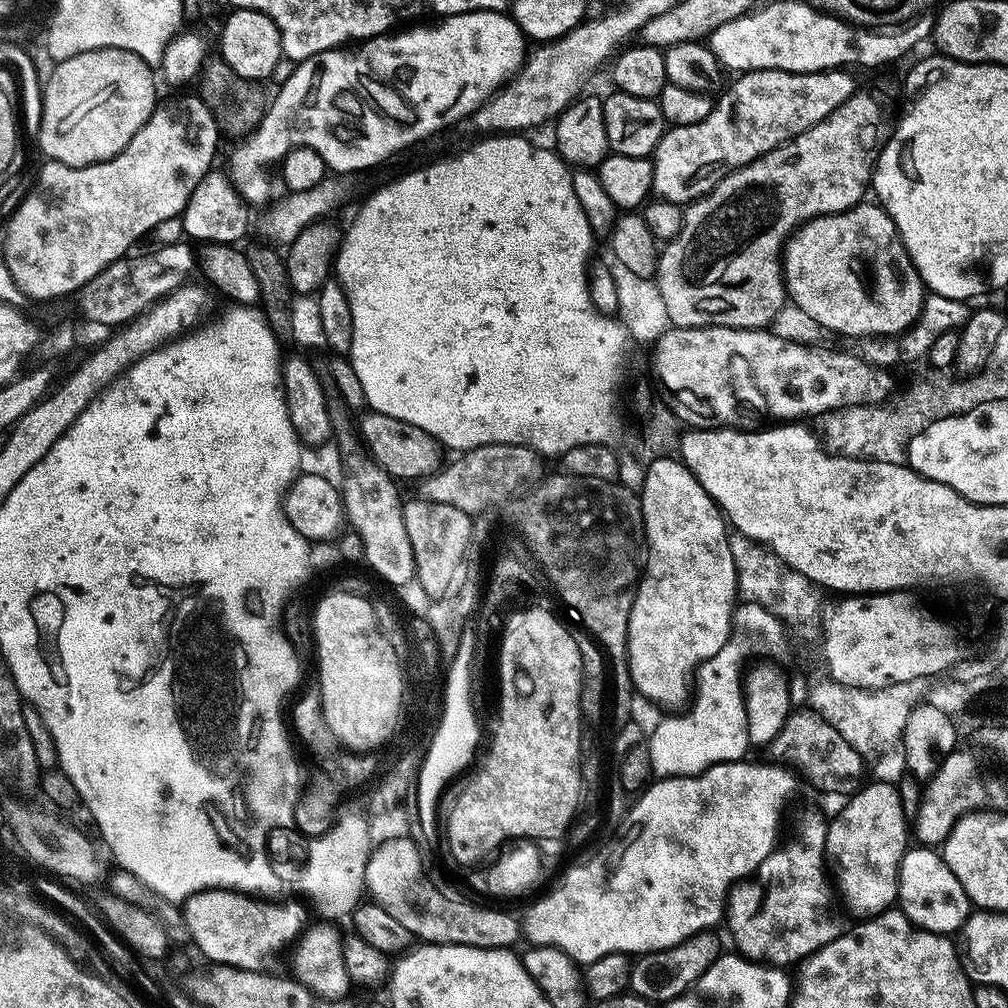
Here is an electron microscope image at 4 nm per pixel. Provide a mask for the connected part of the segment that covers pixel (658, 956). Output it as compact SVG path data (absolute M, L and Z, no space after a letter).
M712 930L695 932L680 944L675 944L673 948L643 953L632 966L631 991L649 1002L667 1002L685 995L691 989L688 987L702 979L706 970L710 970L712 963L722 955L720 940L716 934Z

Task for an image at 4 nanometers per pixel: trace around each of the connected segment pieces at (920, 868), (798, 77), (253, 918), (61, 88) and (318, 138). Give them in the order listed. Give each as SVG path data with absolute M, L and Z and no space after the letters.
M912 846L905 851L900 863L900 879L896 882L896 894L899 911L906 914L906 918L911 924L924 928L927 932L959 933L970 915L970 901L966 890L962 890L962 882L958 882L958 878L954 878L954 870L950 870L950 866L946 866L943 855L928 846Z
M848 70L827 72L745 72L719 93L710 114L690 126L665 131L651 157L652 187L661 200L681 206L712 192L732 172L753 164L780 144L822 122L854 91Z
M211 888L205 892L195 892L182 904L182 924L188 927L194 943L200 947L205 961L213 964L228 964L232 968L250 969L257 971L263 964L262 960L284 942L295 941L303 929L302 912L296 906L286 906L266 900L251 897L221 888Z
M99 48L74 58L66 58L55 65L48 80L43 81L43 108L41 110L40 148L48 160L57 160L66 166L81 168L109 160L124 152L134 136L142 130L152 112L158 107L156 100L157 73L153 65L147 64L138 54L117 48Z
M503 11L463 12L457 16L443 17L436 23L440 24L432 24L429 28L408 28L405 32L393 31L391 34L373 36L372 39L363 41L359 46L331 48L328 52L314 54L310 58L299 61L294 74L290 74L290 79L285 84L279 85L277 92L280 93L276 97L271 97L270 105L260 119L264 132L268 132L268 140L280 140L280 148L284 148L288 140L308 140L308 148L322 154L325 165L331 171L332 168L336 171L333 173L348 174L344 172L360 172L363 168L376 168L383 160L388 160L391 156L406 151L411 144L416 144L419 140L424 140L427 136L432 136L435 132L440 132L443 128L458 123L459 120L467 121L473 112L477 112L483 104L487 104L521 71L526 61L526 51L524 52L526 37L511 15Z

